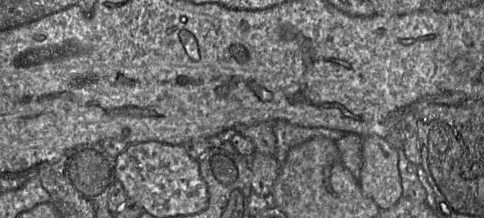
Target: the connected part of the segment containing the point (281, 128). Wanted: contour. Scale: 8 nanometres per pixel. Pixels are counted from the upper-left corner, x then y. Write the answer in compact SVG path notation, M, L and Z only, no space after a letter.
M276 120L272 123L276 136L275 158L280 164L285 161L288 152L293 147L313 138L326 138L337 141L346 133L328 128L306 128L290 124L284 120Z

